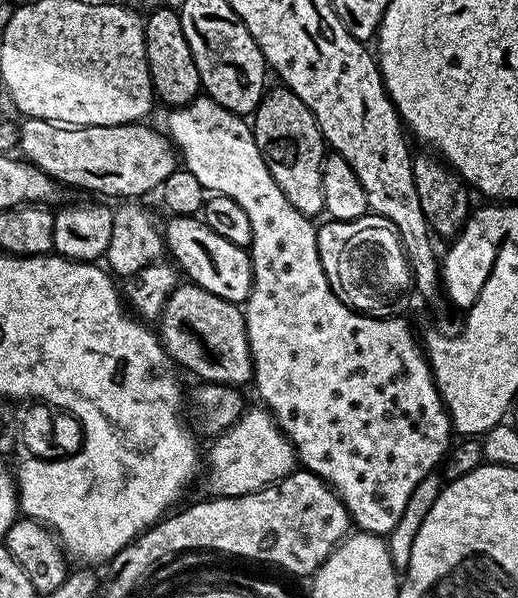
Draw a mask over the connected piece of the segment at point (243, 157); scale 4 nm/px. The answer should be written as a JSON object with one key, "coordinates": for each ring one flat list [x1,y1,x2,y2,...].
{"coordinates":[[204,94,198,95,196,100,193,100,189,104,182,104,180,106,174,107,165,116,165,128,164,131,167,133,168,139,171,141,174,148,177,150,177,154,180,163,189,171,191,174,195,174,195,178,199,178,199,182,205,187,206,193,216,194,218,196,226,196,231,198,235,202,239,202,239,206,243,206,243,210,247,213,247,219,251,222,251,238,253,239,249,243,247,249,250,259,253,261,253,288,250,290,248,298,243,303,243,311,245,313,245,329,247,330,247,342,249,343,249,349,251,350,251,358,253,359,253,378,252,383,257,384,257,392,261,395,260,403,264,405,269,412,272,413,273,418,276,420,277,425,283,430,283,434,288,438,288,440,293,443,293,449,297,452,297,459,299,461,300,467,306,472,315,474,320,480,325,481,334,492,337,493,337,497,343,502,343,506,349,511,349,519,360,531,370,532,376,536,385,538,388,537,391,530,395,530,395,522,399,522,399,518,403,518,403,510,407,506,407,498,411,498,411,490,415,490,415,486,419,486,419,482,423,482,423,478,427,478,434,471,433,468,444,461,450,447,451,439,451,425,449,423,449,411,445,408,444,402,441,400,441,395,437,389,437,383,433,380,433,372,429,369,428,359,423,351,422,345,413,337,413,332,409,329,409,324,405,318,378,318,376,316,364,315,352,308,345,303,344,299,335,290,331,290,331,286,327,282,327,274,323,274,323,262,319,262,319,246,317,245,317,228,315,227,314,221,310,217,304,216,299,212,287,200,287,195,283,194,283,190,279,188,275,178,271,176,271,170,267,170,267,162,263,162,263,154,259,154,259,146,255,142,253,137,253,129,251,127,250,121,248,119,242,118,237,115,236,112,227,110,223,106,219,106,219,102,215,102,211,97]]}

